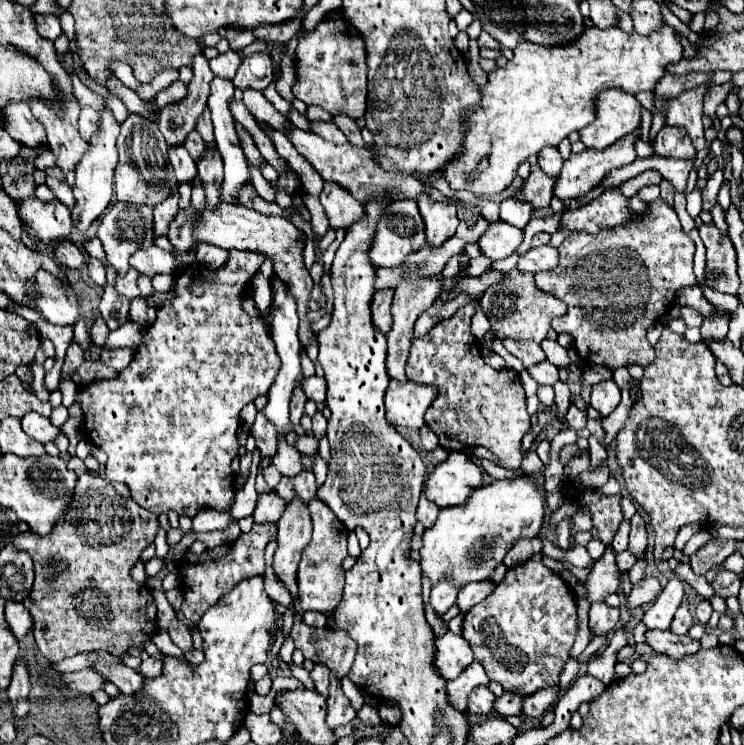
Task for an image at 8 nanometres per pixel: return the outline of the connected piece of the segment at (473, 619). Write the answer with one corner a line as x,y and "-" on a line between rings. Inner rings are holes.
543,553
533,555
525,563
507,571
497,589
479,605
465,613
463,637
471,643
475,659
485,667
489,679
503,685
505,691
531,695
545,687
559,685
561,671
569,659
569,651
577,637
577,603
571,587
543,563

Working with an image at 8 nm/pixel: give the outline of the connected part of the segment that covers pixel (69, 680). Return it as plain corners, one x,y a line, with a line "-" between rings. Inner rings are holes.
83,669
83,671
75,671
75,673
67,673
67,675
63,675
63,681
71,689
75,689
77,693
87,693
87,695
103,689
103,685
109,683
95,669

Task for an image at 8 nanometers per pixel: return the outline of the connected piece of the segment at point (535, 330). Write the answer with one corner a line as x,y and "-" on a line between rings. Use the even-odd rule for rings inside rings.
515,269
507,273
507,279
503,279
497,285
491,285
483,297
481,297
481,307
491,323
491,331
495,337
509,337
513,341
535,341
541,343
547,337
547,331
551,329
551,321
555,317
565,315
567,305
537,289
533,281
533,273
517,273

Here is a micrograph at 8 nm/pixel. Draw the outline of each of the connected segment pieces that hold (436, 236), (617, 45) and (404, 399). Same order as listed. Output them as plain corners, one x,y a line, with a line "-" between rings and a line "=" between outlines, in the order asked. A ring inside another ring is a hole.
425,181
425,191
421,191
421,197
417,197
417,205
425,219
427,243
441,245
449,237
455,235
459,217
457,217
457,209
453,209
453,205
445,205
445,201
433,201
429,197
429,189
433,189
433,185
431,185
431,181
=
667,23
661,29
649,33
649,37
643,37
637,31
625,33
617,25
607,29
585,25
581,37
577,37
577,41
571,41
569,45
543,47
523,41
513,51
515,55
507,63
507,67
499,67
493,73
489,73
489,81
481,89
483,103
479,105
479,109
473,109
467,115
469,131
463,143
463,151
457,153
445,165
445,179
451,185
451,189
467,189
477,197
481,195
491,197
495,193
501,193
505,187
511,185
513,175
521,161
525,161
529,155
539,155
539,151
547,145
557,147
561,139
567,137
571,131
579,131
593,121
597,111
595,101
601,91
609,87
621,87
631,95
637,95
641,91
653,91
657,81
665,75
667,65
681,61
683,43
677,37
677,31
-
487,153
489,153
489,167
473,183
467,183
465,173
471,173
477,167
479,159
=
391,379
385,393
389,423
421,429
425,425
423,415
435,397
437,389
433,389
431,385
413,385
413,381
401,385
399,381

